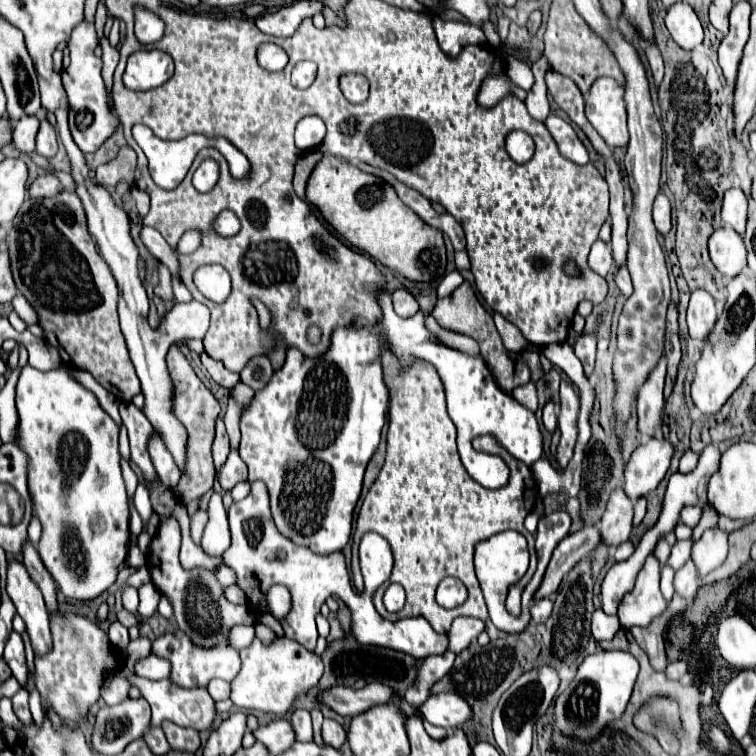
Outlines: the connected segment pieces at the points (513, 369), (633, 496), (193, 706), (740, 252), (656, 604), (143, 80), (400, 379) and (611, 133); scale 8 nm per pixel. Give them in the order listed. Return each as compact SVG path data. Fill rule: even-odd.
M463 281L463 285L459 289L455 289L447 299L437 301L431 313L443 327L451 327L453 331L463 331L463 335L471 335L479 347L481 347L481 355L487 359L487 365L491 367L491 373L495 375L495 381L499 381L499 387L503 387L503 391L511 393L515 387L525 385L531 381L531 371L529 365L525 363L525 359L519 359L517 353L511 353L505 349L501 335L493 323L491 313L481 305L481 301L477 299L477 293L473 291L469 281Z
M649 439L637 447L625 465L625 495L635 503L657 489L671 463L673 447L665 439Z
M137 675L129 677L129 683L139 687L141 695L149 701L151 709L153 709L153 719L151 719L151 727L161 727L163 721L173 721L179 727L191 727L195 731L207 731L211 729L215 717L217 717L217 707L215 707L215 699L209 695L207 687L193 687L193 689L183 689L177 683L173 683L171 679L163 679L163 681L149 681Z
M723 227L711 235L709 255L713 265L727 277L735 277L747 267L747 251L743 247L743 239L731 227Z
M651 553L637 575L635 589L619 605L617 617L623 629L635 627L635 625L647 627L647 623L651 623L653 617L661 615L667 609L667 603L659 591L659 579L661 579L661 563Z
M139 51L129 57L123 83L131 91L149 91L165 81L174 73L171 57L163 51Z
M383 343L381 347L383 347L381 363L385 373L385 385L389 389L387 457L357 517L357 527L353 535L353 561L351 561L355 588L358 592L363 591L363 576L357 549L363 535L367 531L375 531L383 535L393 549L395 565L393 565L389 583L403 585L407 593L405 607L399 613L387 613L381 601L385 585L377 589L377 613L383 619L399 621L405 617L425 617L431 623L431 627L439 633L447 633L453 619L459 615L469 615L485 621L489 617L487 605L473 569L475 545L479 541L489 539L491 535L513 529L527 539L529 551L531 551L531 565L527 569L527 575L523 575L523 579L519 579L515 585L509 587L509 597L507 597L509 613L519 615L521 591L537 567L535 549L533 549L535 539L523 527L523 519L535 509L535 503L539 497L531 467L515 459L511 453L507 453L505 447L497 439L493 439L493 435L481 435L473 439L473 447L477 451L503 457L507 467L511 467L511 477L505 489L499 489L497 493L489 493L489 489L473 481L467 475L463 463L459 461L457 441L455 441L457 431L453 421L447 415L443 381L435 371L435 367L427 361L415 361L409 367L399 367L401 363L397 355L391 353L391 347L387 343ZM447 575L461 579L469 591L469 599L457 609L443 609L435 601L435 589L439 581Z
M599 77L585 99L585 115L609 147L625 147L629 139L623 87L611 77Z

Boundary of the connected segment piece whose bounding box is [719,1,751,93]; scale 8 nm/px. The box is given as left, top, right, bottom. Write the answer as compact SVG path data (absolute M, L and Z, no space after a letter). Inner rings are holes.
M745 1L737 3L731 11L729 33L723 37L719 45L719 65L723 69L723 75L727 79L731 93L735 91L735 79L737 79L739 63L743 57L743 47L749 39L749 15L751 15L749 3Z

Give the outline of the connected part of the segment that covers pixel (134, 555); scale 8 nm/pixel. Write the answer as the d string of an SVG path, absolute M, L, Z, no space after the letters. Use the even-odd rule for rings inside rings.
M131 547L129 549L129 553L127 553L127 565L131 565L131 567L135 567L135 569L139 569L139 567L143 567L147 561L145 561L145 555L139 551L139 547Z

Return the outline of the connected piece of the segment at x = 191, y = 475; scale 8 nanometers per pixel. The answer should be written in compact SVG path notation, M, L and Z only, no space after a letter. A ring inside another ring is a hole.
M173 343L167 355L167 367L171 373L171 379L175 383L175 415L179 417L179 421L187 427L189 433L189 449L187 449L187 475L181 477L179 485L175 487L175 495L181 503L189 503L191 499L201 497L203 493L207 493L213 487L213 481L216 479L215 465L213 465L213 457L211 457L211 443L215 437L215 423L220 414L221 407L213 393L203 385L203 381L195 375L191 363L187 361L187 357L181 353L179 345Z

